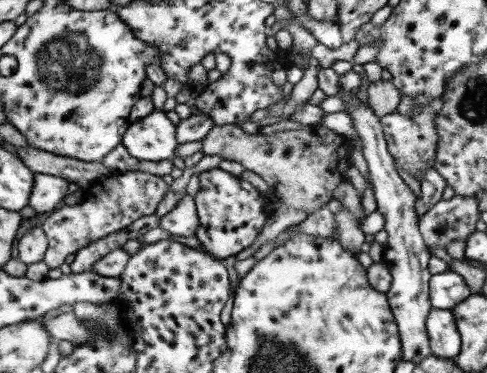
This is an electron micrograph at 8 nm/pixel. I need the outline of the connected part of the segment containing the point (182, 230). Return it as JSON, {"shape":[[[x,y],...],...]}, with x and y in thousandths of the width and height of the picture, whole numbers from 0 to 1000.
{"shape":[[[378,523],[345,571],[329,582],[322,611],[353,633],[396,635],[405,603],[396,525]]]}

